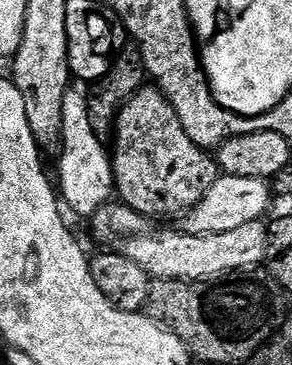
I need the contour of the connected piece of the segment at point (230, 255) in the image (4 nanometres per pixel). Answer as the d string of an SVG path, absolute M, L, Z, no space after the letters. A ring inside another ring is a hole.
M261 221L242 225L231 232L211 235L187 235L180 229L151 234L126 238L123 254L153 279L182 279L184 283L208 283L234 273L248 272L245 271L248 267L260 268L265 261L269 240L269 228Z

